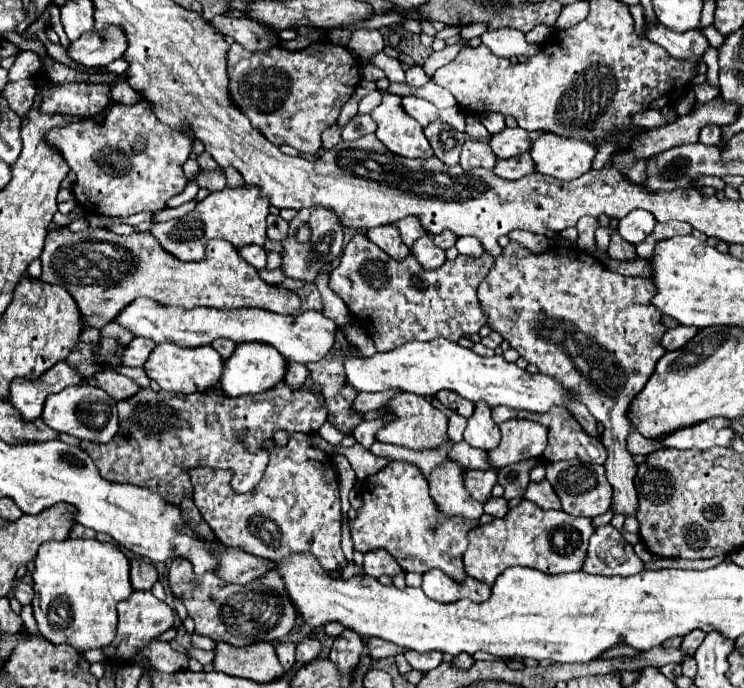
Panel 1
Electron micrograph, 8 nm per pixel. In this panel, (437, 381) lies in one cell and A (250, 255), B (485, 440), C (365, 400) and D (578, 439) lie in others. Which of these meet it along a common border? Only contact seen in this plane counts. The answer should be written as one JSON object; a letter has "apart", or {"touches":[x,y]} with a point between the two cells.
{"A":"apart","B":{"touches":[485,403]},"C":{"touches":[380,390]},"D":{"touches":[530,413]}}

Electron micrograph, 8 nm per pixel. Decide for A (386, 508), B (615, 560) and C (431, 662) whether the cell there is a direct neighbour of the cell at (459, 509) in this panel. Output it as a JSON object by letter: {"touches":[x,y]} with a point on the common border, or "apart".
{"A":{"touches":[433,499]},"B":"apart","C":"apart"}

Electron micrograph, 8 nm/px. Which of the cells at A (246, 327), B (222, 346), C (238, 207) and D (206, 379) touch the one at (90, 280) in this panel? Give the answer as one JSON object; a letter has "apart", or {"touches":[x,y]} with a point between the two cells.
{"A":{"touches":[202,305]},"B":"apart","C":{"touches":[191,260]},"D":"apart"}

